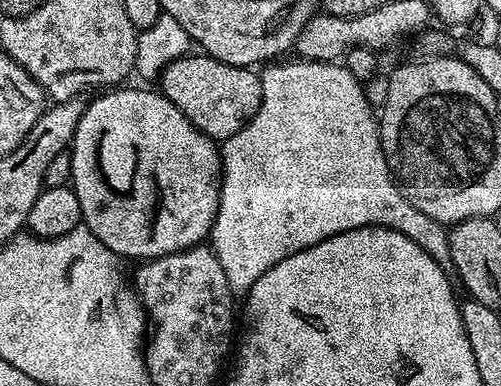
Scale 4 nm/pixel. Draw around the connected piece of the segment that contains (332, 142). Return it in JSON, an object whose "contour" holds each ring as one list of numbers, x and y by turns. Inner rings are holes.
{"contour":[[295,61,274,62,261,71,260,110,241,130,223,141,220,146,218,210,210,235,210,246,217,254,217,258,220,259,224,274,227,275,229,286,233,289,235,295,240,296,249,293,250,288,259,280,260,275,270,270,277,262,283,261,284,258,307,249,308,246,318,245,321,241,334,237,338,233,344,233,354,228,395,228,400,234,412,238,412,242,416,242,416,246,420,246,420,250,427,252,441,268,453,269,454,263,452,262,450,234,447,225,436,222,436,218,428,218,428,214,420,214,420,210,416,210,416,206,412,206,406,201,404,194,394,183,394,175,391,173,387,159,384,158,381,127,375,109,373,112,363,90,365,88,363,83,351,74,345,65,336,62]]}

